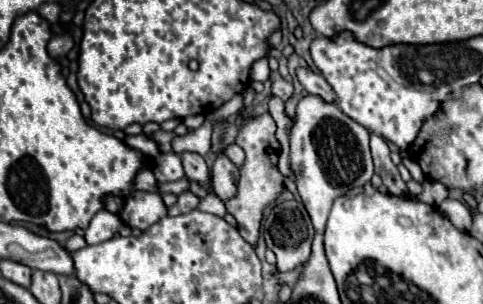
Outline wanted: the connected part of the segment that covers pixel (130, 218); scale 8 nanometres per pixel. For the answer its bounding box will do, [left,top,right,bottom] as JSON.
[120,192,166,230]

